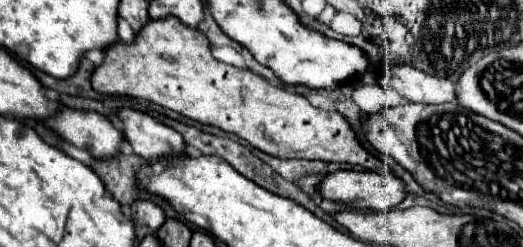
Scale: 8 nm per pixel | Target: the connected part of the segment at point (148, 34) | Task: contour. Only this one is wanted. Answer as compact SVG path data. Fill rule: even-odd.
M168 16L166 20L150 18L150 24L144 24L142 32L138 32L130 44L124 44L118 40L110 48L106 48L106 58L98 68L94 68L90 80L92 80L92 88L96 92L122 94L122 96L150 100L154 104L160 104L168 110L174 110L186 118L196 120L196 122L210 124L224 132L236 134L238 138L246 140L250 146L254 146L270 156L346 162L352 166L362 166L366 170L380 170L384 166L378 158L370 156L360 146L350 124L338 112L328 112L328 110L316 108L302 94L292 94L292 92L286 92L284 88L272 86L258 74L254 74L252 70L236 68L236 66L214 60L210 54L210 44L208 44L206 36L202 36L200 30L182 24L174 16Z

